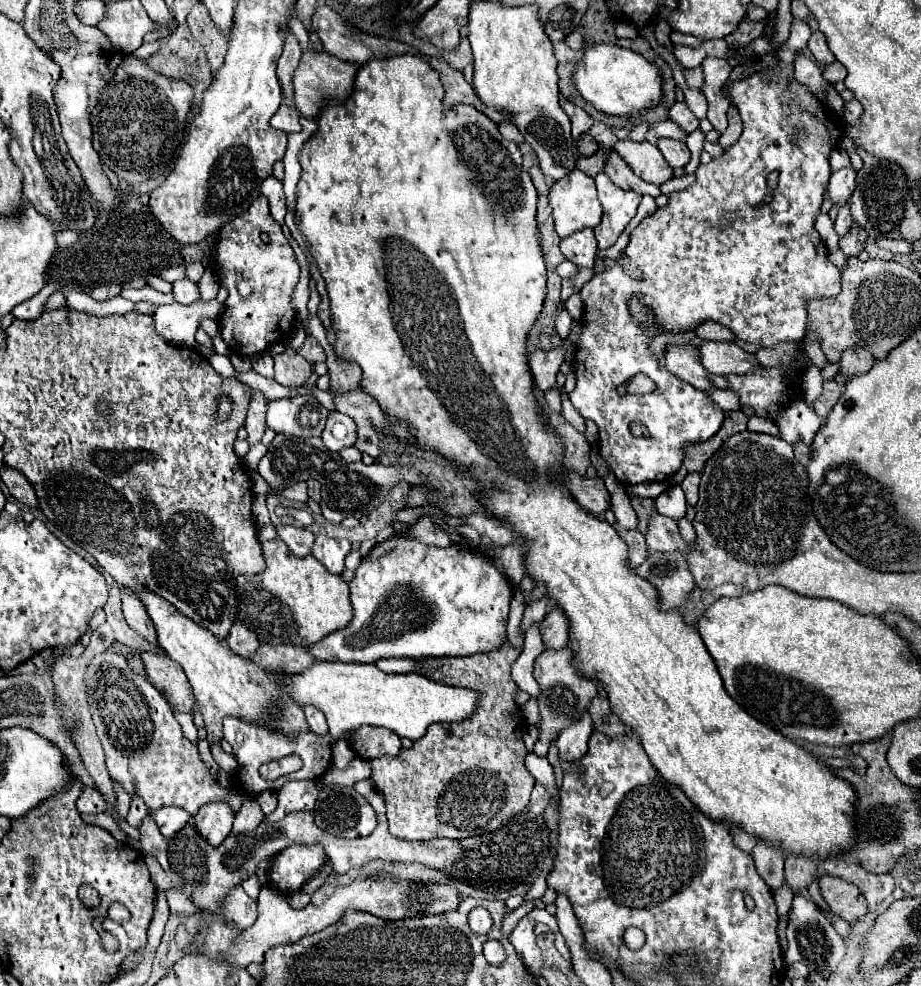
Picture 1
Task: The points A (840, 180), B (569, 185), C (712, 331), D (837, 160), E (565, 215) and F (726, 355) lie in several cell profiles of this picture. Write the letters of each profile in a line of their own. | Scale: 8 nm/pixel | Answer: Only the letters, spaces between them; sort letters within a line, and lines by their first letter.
A
B E
C
D
F

